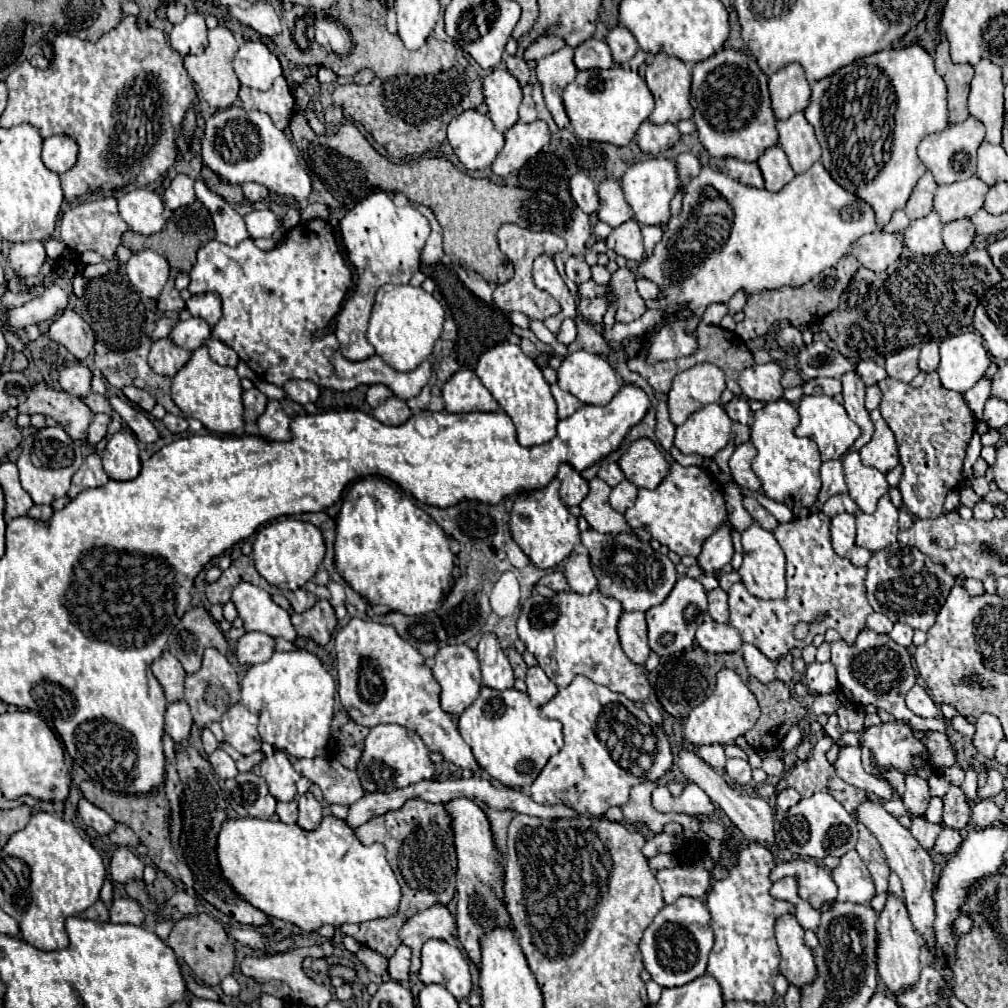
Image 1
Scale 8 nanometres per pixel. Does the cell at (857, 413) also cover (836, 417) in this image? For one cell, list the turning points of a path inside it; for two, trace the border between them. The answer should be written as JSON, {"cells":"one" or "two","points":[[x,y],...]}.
{"cells":"two","points":[[841,400],[849,418],[861,429],[861,435],[847,450],[847,453]]}

